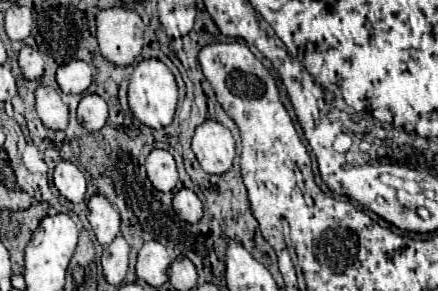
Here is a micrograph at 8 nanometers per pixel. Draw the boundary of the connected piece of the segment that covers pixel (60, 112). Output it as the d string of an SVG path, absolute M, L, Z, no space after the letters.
M50 86L36 88L36 110L46 128L64 130L69 124L69 109L60 94Z

